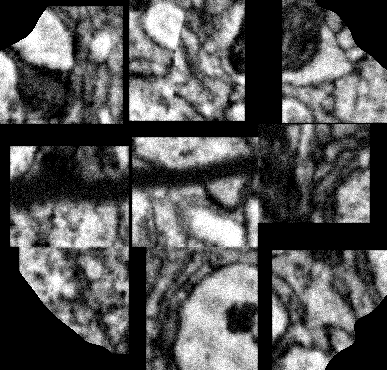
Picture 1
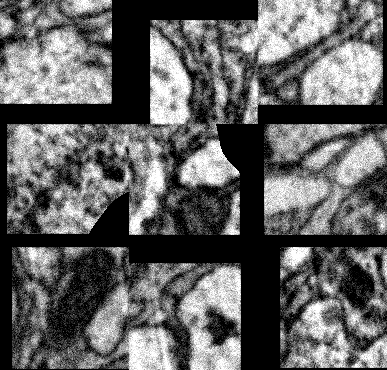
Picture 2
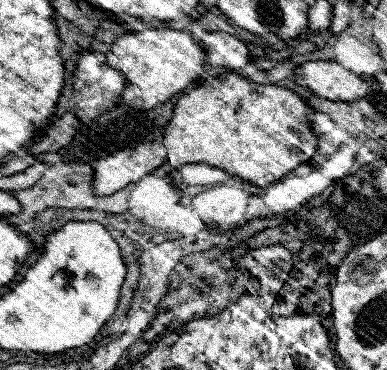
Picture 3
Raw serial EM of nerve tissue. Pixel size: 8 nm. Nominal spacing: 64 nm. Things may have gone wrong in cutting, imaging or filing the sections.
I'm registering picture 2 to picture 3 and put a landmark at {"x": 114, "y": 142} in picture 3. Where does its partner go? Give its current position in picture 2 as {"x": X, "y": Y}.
{"x": 91, "y": 297}

